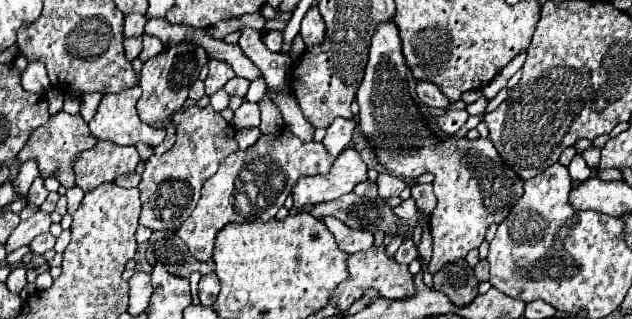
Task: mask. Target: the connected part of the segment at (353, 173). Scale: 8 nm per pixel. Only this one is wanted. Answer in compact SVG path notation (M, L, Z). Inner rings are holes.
M346 148L332 164L330 172L324 176L306 176L298 180L292 190L292 200L296 208L306 204L320 204L328 200L336 200L360 182L366 180L366 164L354 148Z

